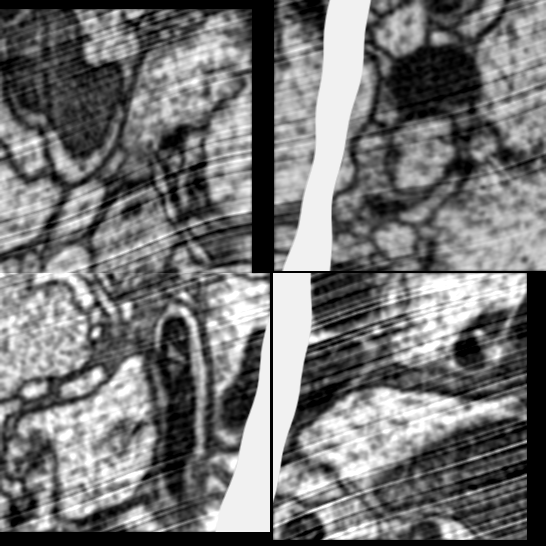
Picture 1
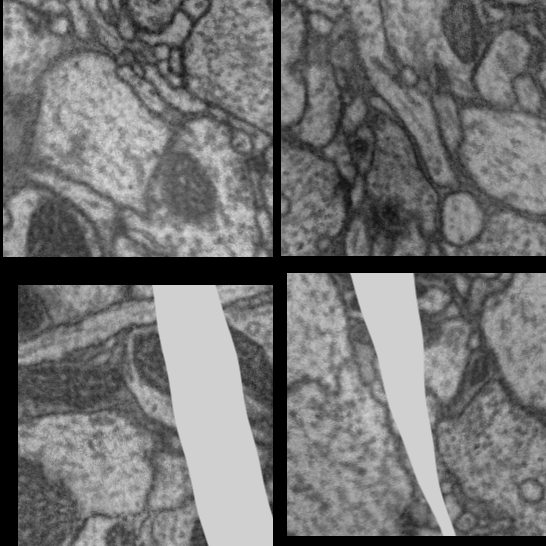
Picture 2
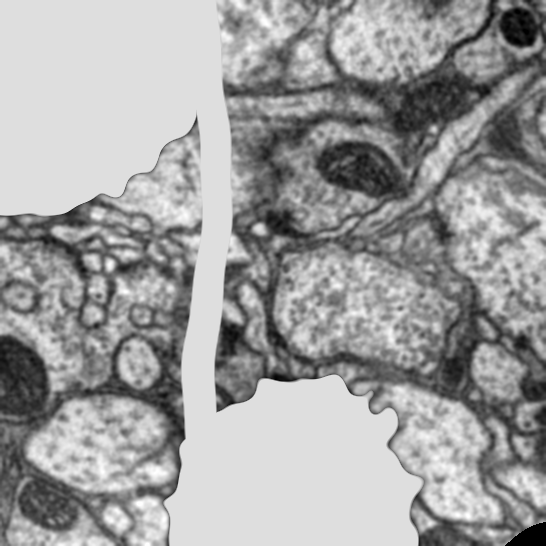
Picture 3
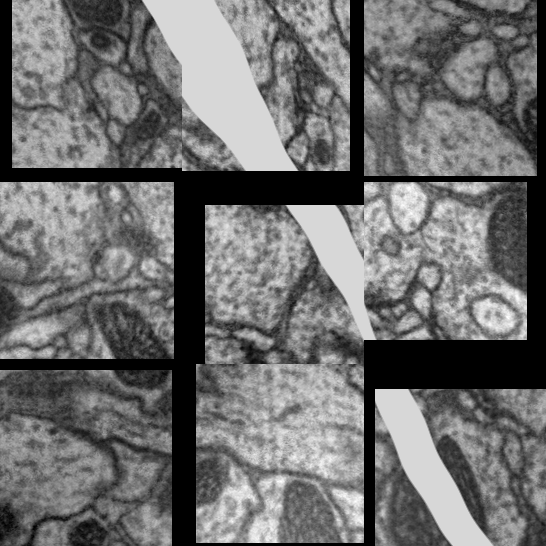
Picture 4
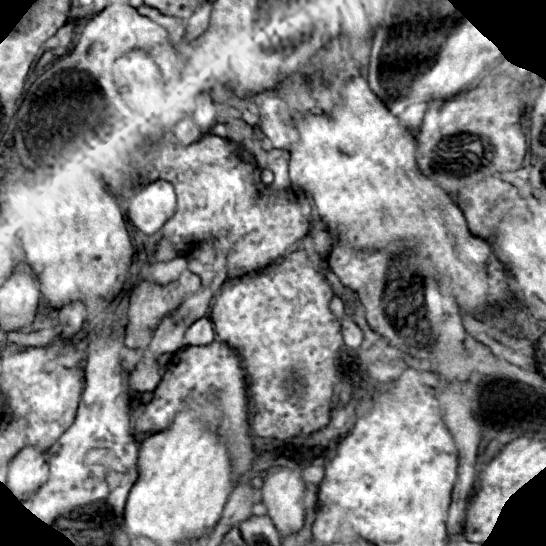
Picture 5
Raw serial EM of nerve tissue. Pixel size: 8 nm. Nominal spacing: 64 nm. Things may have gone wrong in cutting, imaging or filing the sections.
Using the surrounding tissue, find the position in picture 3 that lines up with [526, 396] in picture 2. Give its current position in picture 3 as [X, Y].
[387, 377]

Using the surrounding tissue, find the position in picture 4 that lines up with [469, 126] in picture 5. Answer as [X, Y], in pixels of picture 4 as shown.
[213, 507]

